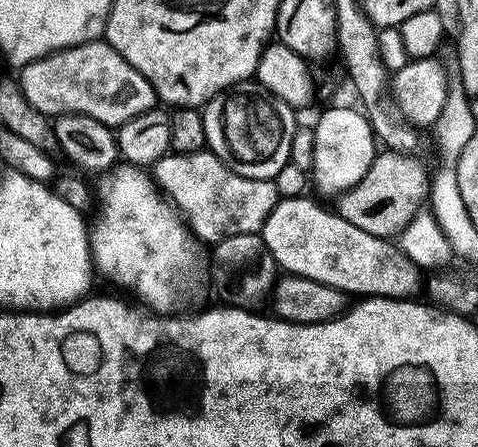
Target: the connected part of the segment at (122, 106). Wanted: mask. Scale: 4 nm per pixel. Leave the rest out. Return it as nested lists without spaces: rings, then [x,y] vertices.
[[[104,39],[85,41],[81,45],[50,53],[48,57],[41,57],[24,66],[20,73],[21,93],[31,103],[31,107],[46,115],[86,113],[91,115],[91,119],[99,119],[99,123],[120,127],[135,119],[135,115],[143,115],[148,109],[154,108],[159,101],[151,83],[147,83],[147,79],[143,79],[143,75],[139,75],[139,71],[135,71],[135,67],[131,67],[131,63],[127,63],[127,59],[123,59],[123,55],[119,55],[119,51],[115,51]]]

